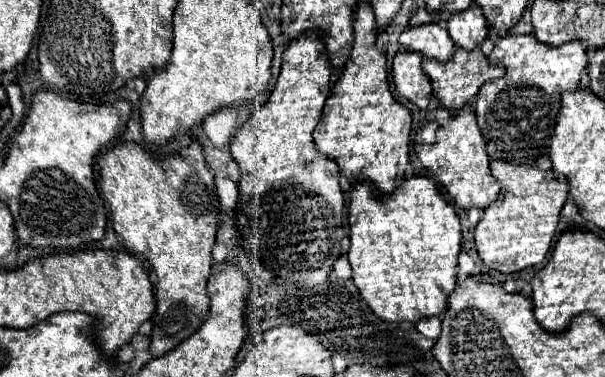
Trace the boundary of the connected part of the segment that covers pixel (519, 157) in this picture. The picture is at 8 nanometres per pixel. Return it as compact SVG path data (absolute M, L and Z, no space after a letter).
M533 34L527 36L507 36L501 38L495 44L495 50L491 56L497 56L497 62L507 68L507 74L499 80L491 80L481 86L477 100L475 100L475 112L479 128L487 140L487 154L491 160L509 160L517 164L535 164L543 156L549 154L551 136L555 130L555 118L559 112L559 100L563 90L575 90L579 86L581 70L587 66L587 54L579 40L571 40L563 46L547 46L539 42Z

